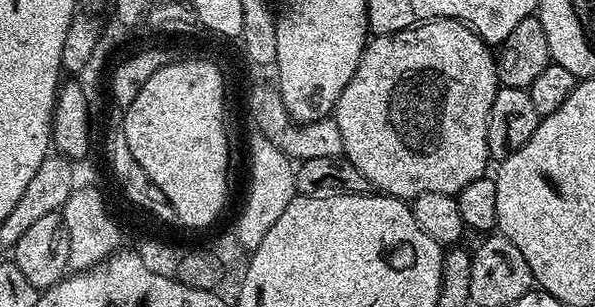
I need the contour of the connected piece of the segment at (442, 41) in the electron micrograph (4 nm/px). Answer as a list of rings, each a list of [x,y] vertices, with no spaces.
[[[438,17],[435,21],[420,21],[396,33],[381,33],[372,36],[363,49],[361,63],[357,63],[357,71],[353,71],[353,80],[341,91],[333,110],[333,120],[341,127],[341,143],[343,156],[357,167],[368,180],[370,188],[389,197],[414,199],[421,195],[440,193],[441,195],[458,195],[462,189],[469,187],[473,179],[484,176],[488,172],[487,161],[492,160],[489,151],[489,111],[493,111],[493,99],[500,89],[499,72],[495,70],[497,57],[492,46],[483,41],[468,25],[462,21],[454,21],[448,17]]]

